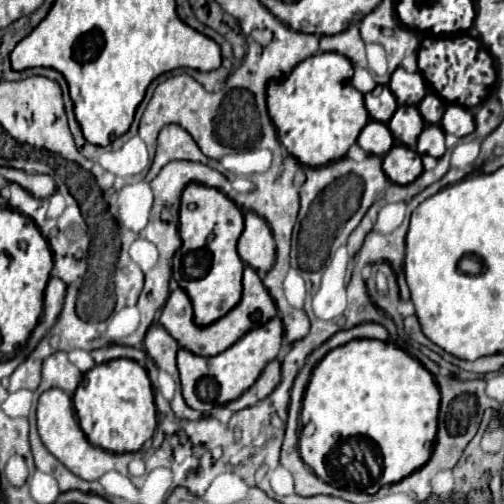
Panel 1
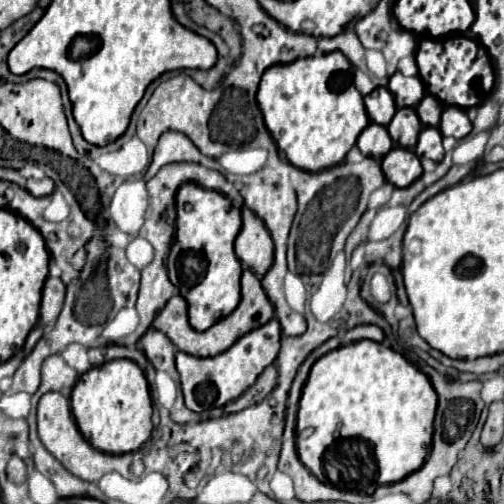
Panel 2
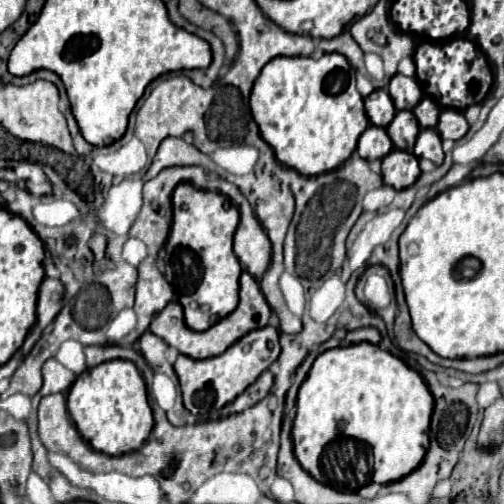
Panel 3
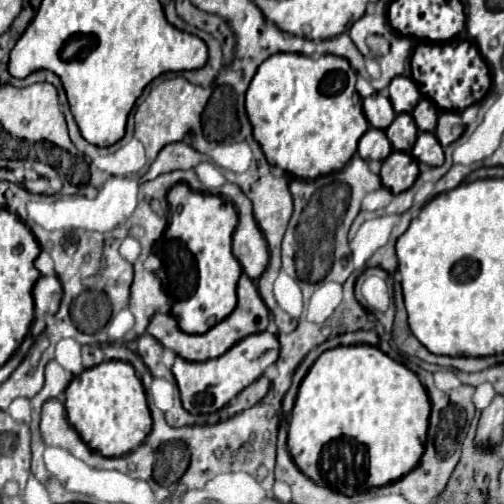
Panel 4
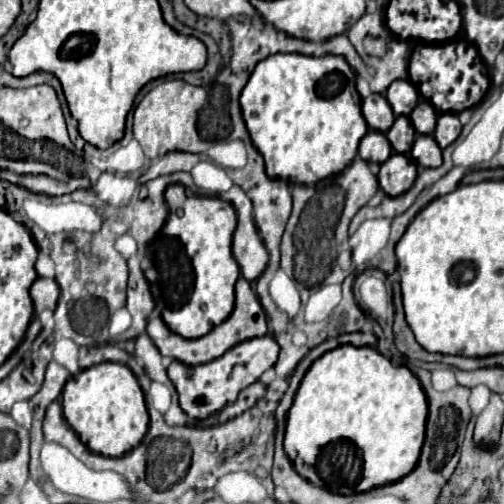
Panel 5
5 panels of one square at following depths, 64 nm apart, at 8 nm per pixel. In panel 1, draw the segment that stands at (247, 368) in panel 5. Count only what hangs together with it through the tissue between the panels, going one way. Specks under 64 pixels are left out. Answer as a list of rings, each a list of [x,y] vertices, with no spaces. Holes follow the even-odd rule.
[[[276,316],[268,324],[254,328],[252,332],[242,336],[236,344],[232,344],[228,350],[216,356],[204,358],[180,348],[178,370],[180,370],[180,382],[182,382],[182,396],[186,404],[198,412],[208,414],[214,406],[228,404],[238,396],[242,396],[258,380],[264,366],[278,356],[282,348],[282,336],[284,336],[284,326],[282,326],[282,320]]]

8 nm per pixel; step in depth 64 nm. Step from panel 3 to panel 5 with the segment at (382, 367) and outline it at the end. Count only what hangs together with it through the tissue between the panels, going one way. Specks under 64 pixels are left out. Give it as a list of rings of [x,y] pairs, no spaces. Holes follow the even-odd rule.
[[[338,346],[320,356],[300,382],[294,404],[286,420],[284,450],[296,472],[314,486],[336,494],[360,494],[372,488],[392,484],[404,478],[418,462],[428,418],[426,394],[420,380],[406,368],[394,366],[386,356],[370,346]],[[360,466],[360,482],[356,486],[356,468]]]

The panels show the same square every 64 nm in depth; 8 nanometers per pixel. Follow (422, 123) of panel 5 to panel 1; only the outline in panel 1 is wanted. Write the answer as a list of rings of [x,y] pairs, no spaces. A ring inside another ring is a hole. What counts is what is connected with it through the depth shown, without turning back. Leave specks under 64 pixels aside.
[[[432,92],[426,94],[426,98],[418,104],[418,110],[428,124],[440,124],[440,116],[444,116],[444,108],[446,108],[444,100],[440,100],[440,96]]]

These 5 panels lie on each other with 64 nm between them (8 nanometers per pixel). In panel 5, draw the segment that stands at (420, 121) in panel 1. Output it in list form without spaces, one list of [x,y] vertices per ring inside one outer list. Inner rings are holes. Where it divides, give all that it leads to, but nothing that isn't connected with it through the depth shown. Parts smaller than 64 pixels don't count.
[[[398,116],[396,124],[392,124],[392,128],[386,132],[386,138],[390,140],[396,152],[408,154],[416,140],[416,130],[412,128],[412,122],[408,120],[408,116]]]

